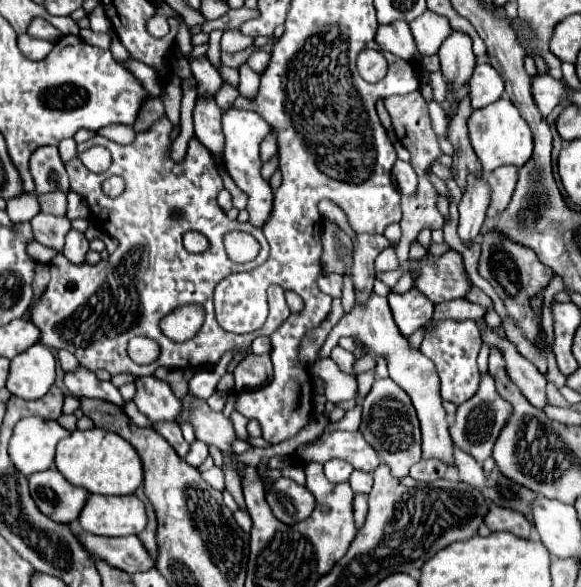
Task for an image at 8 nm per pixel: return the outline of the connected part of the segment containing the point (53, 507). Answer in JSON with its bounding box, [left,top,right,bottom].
[28,468,88,524]

